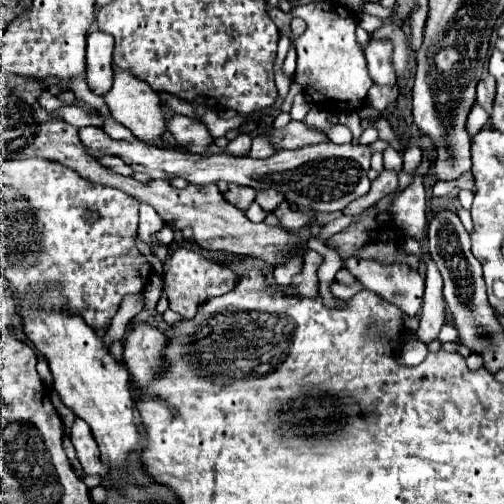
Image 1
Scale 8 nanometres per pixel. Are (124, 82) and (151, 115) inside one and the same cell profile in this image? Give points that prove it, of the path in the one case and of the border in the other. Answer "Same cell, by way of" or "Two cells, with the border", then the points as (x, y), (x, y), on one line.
Same cell, by way of (127, 101)

